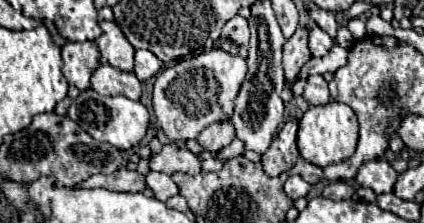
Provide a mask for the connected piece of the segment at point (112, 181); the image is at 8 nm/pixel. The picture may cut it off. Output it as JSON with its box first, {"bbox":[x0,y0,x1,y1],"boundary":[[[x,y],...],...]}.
{"bbox":[81,168,147,192],"boundary":[[[123,168],[109,176],[103,176],[103,174],[91,176],[81,186],[83,188],[101,188],[103,186],[103,188],[109,188],[115,192],[143,192],[147,188],[147,182],[145,182],[145,176],[139,174],[137,170]]]}

